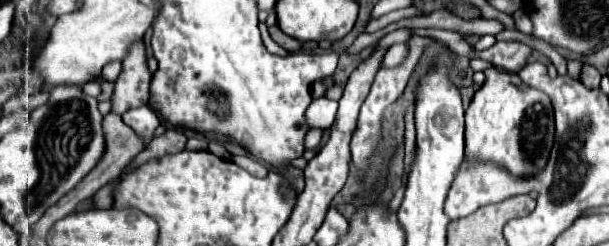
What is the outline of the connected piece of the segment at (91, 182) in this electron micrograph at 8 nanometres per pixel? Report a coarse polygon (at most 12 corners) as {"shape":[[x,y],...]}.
{"shape":[[117,114],[103,118],[105,154],[63,200],[43,214],[41,226],[75,212],[79,202],[119,178],[139,152]]}

